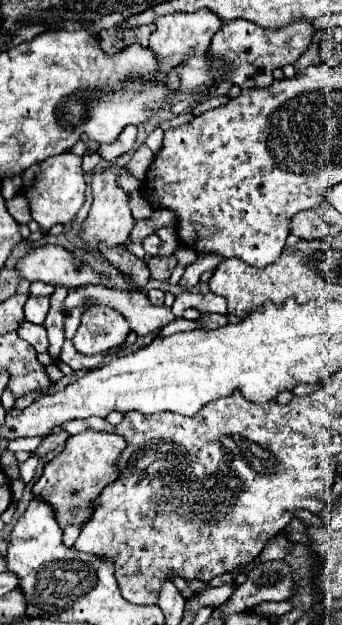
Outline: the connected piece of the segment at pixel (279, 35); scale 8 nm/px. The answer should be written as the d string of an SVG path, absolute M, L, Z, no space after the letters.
M229 21L223 23L221 29L215 33L207 53L213 59L223 59L231 65L231 73L223 81L231 81L239 87L259 87L265 89L273 83L271 71L277 67L285 67L295 63L303 51L307 51L313 39L313 27L307 21L301 25L289 25L289 29L261 29L249 21Z

